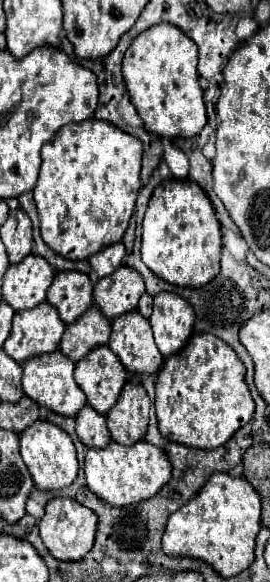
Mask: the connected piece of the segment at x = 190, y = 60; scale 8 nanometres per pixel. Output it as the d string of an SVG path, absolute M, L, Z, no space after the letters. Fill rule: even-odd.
M159 23L133 39L133 45L127 49L123 57L123 81L125 81L131 103L135 105L137 113L145 121L147 131L167 139L175 139L175 137L189 139L189 137L195 137L205 127L207 113L203 103L203 89L199 85L197 61L199 61L197 45L175 25Z

